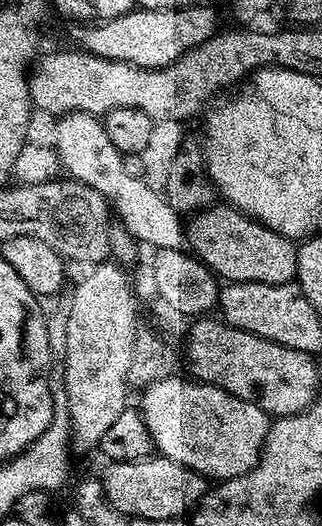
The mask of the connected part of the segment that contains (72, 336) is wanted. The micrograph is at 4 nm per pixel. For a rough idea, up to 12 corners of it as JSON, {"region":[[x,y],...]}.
{"region":[[89,267],[64,320],[70,444],[99,445],[129,403],[136,292]]}

